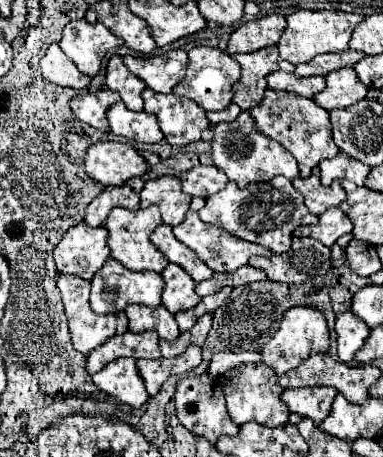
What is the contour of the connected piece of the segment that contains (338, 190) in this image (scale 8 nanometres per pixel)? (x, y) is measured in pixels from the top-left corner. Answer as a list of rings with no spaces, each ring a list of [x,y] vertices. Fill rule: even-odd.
[[[316,167],[308,179],[294,179],[292,185],[304,195],[306,207],[314,213],[320,215],[332,205],[340,205],[342,199],[346,199],[344,189],[340,187],[340,181],[334,181],[330,187],[324,187],[320,183],[320,169]]]

